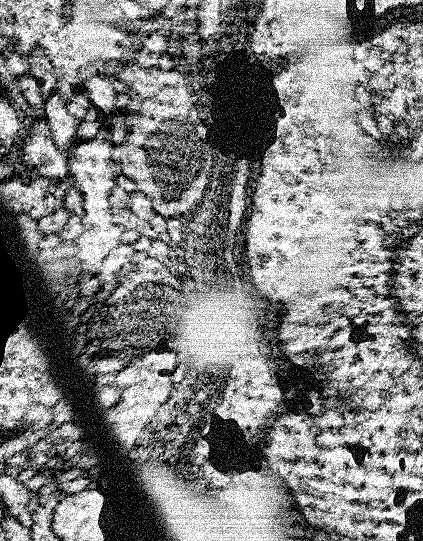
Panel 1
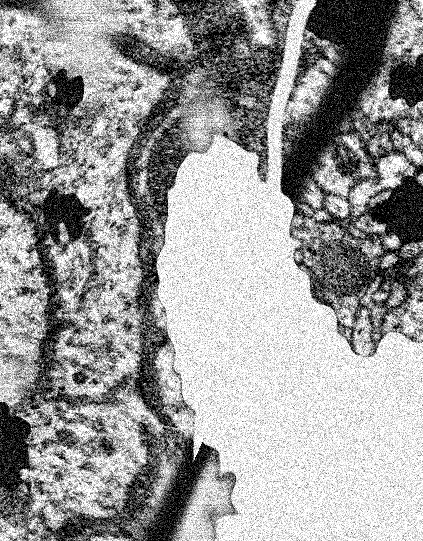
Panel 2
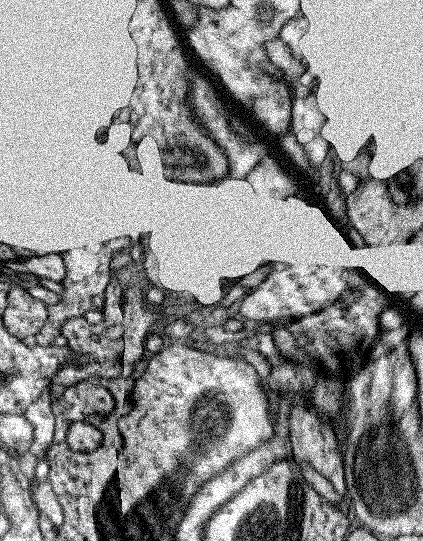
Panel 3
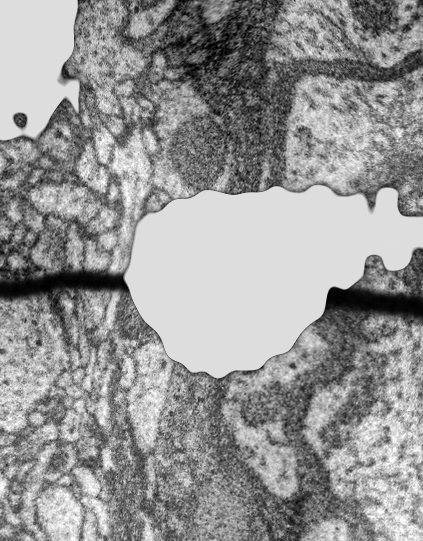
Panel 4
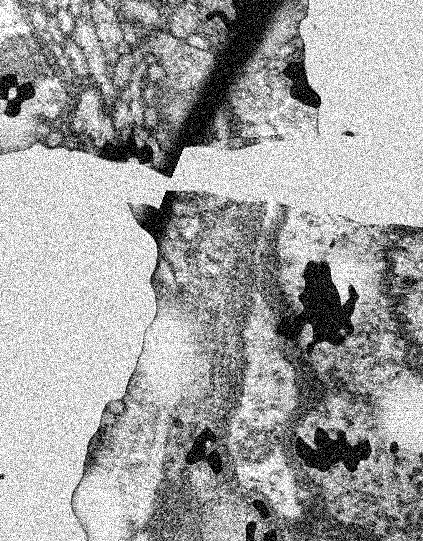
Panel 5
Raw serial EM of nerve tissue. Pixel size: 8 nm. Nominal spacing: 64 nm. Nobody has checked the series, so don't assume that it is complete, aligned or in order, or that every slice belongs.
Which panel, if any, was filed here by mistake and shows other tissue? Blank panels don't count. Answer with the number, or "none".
3

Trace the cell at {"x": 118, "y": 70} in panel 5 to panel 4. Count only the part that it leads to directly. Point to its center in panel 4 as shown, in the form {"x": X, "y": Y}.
{"x": 116, "y": 125}

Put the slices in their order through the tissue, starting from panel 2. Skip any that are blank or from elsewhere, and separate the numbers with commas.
2, 5, 1, 4

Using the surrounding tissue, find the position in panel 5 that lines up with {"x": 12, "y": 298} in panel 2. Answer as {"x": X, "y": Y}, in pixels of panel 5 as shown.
{"x": 421, "y": 293}

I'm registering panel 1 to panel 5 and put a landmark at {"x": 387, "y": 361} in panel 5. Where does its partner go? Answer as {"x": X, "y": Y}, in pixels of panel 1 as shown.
{"x": 373, "y": 350}

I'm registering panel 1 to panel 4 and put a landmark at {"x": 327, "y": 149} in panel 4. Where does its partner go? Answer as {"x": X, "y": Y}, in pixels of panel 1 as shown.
{"x": 309, "y": 145}

